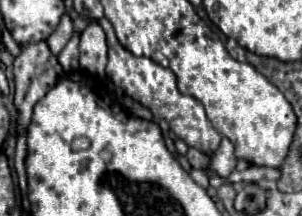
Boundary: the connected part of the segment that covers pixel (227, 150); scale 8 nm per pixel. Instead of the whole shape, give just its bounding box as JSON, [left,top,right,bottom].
[210,137,236,177]

